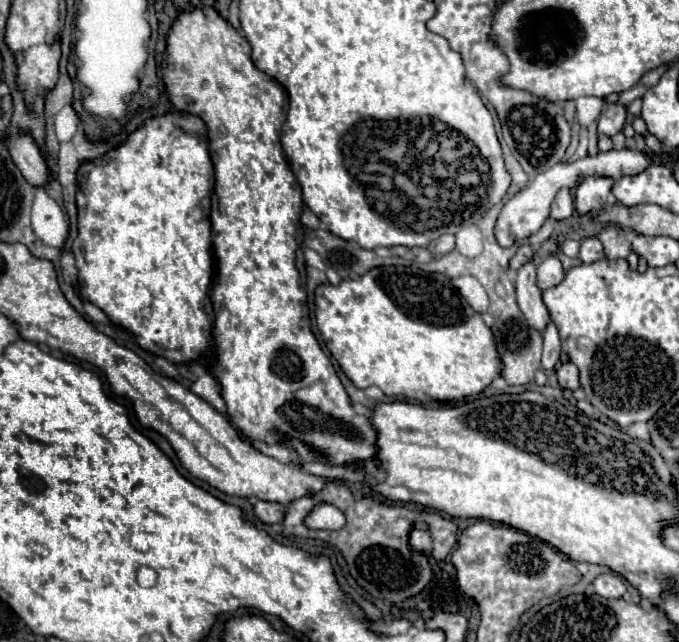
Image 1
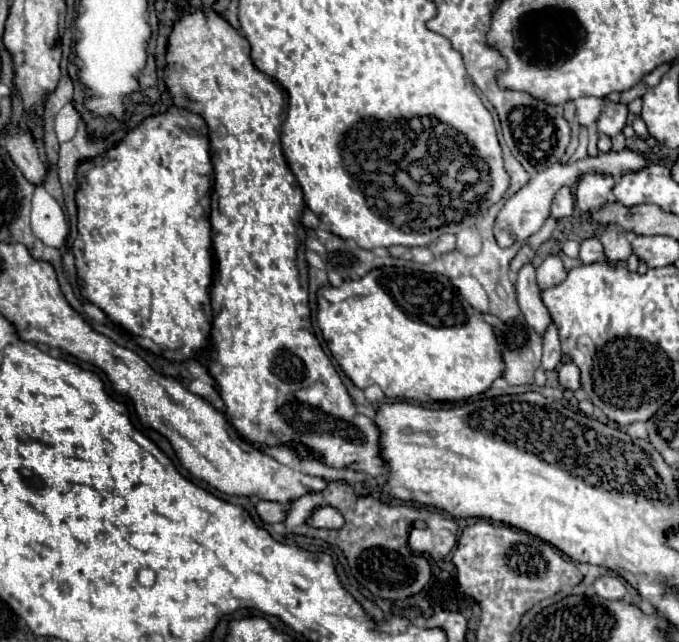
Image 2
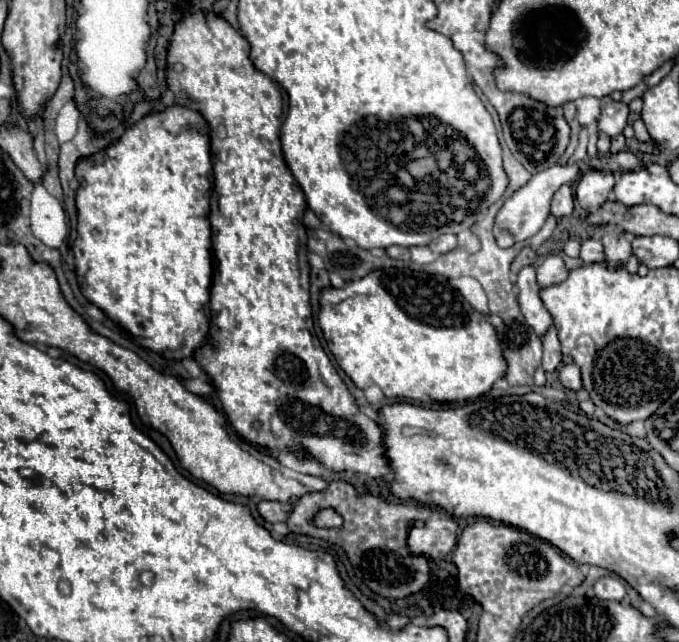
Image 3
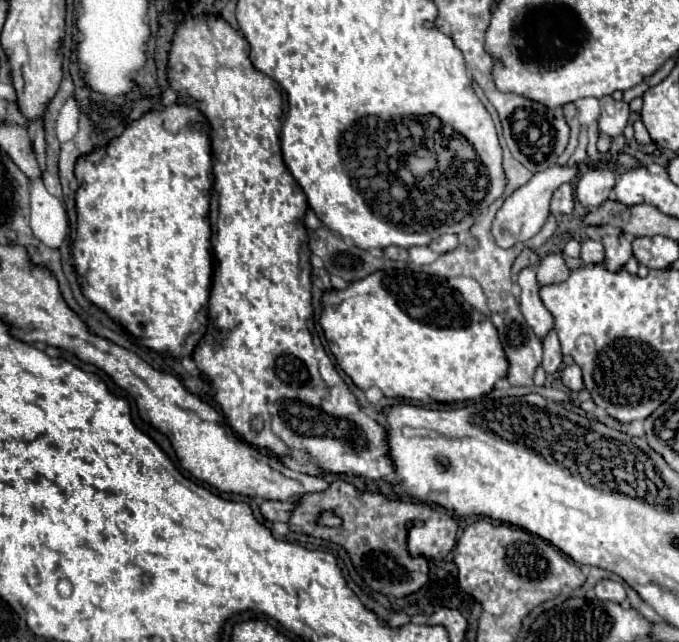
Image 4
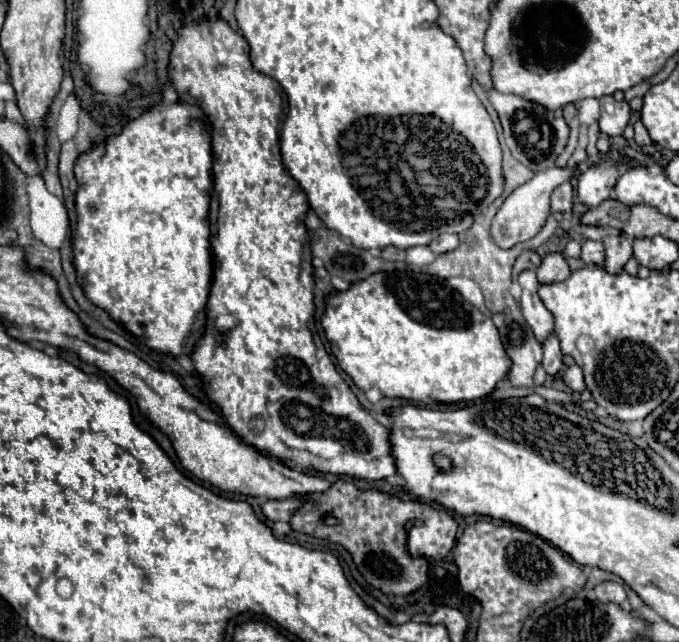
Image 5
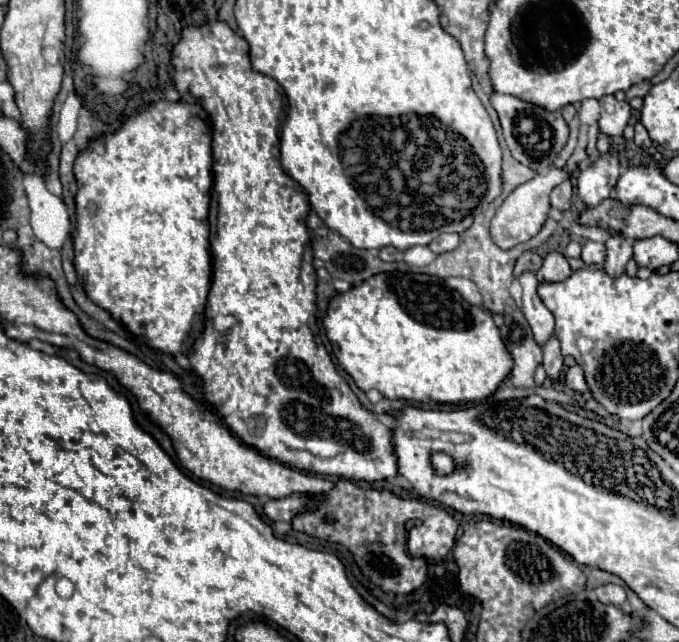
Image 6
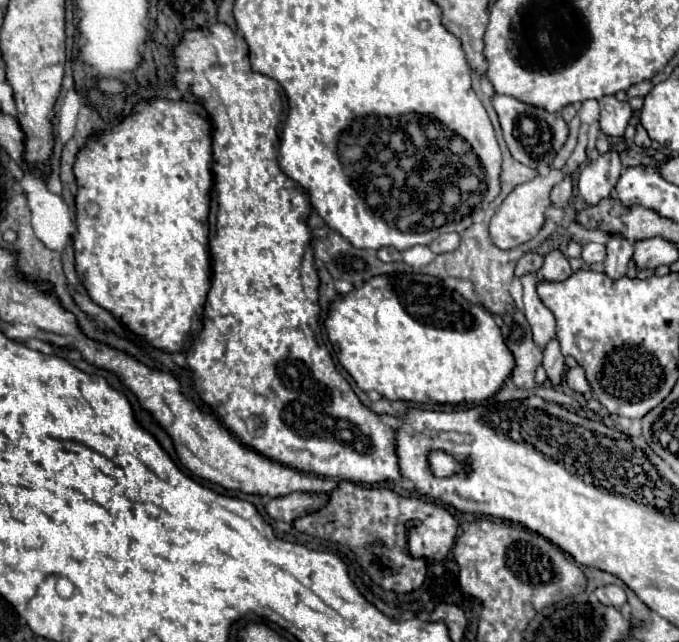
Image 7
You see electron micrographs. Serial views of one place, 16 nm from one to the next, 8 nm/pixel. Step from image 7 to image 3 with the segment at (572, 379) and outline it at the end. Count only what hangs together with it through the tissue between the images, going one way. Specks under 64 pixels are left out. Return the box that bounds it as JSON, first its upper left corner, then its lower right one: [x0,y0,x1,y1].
[560,364,582,390]

